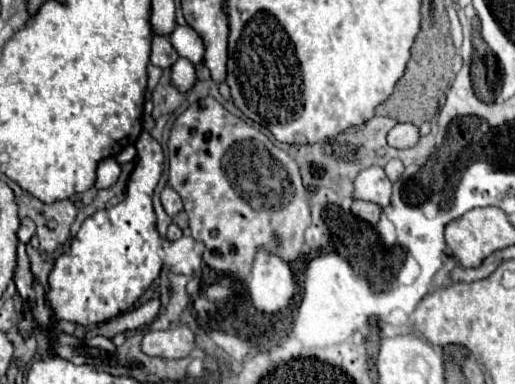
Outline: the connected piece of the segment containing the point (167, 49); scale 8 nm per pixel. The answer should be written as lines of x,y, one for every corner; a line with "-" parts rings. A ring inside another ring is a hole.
154,35
152,39
152,55
150,55
150,61
162,69
168,69
176,63
178,59
178,53
176,49
172,47
170,39
168,37
160,37
160,35

